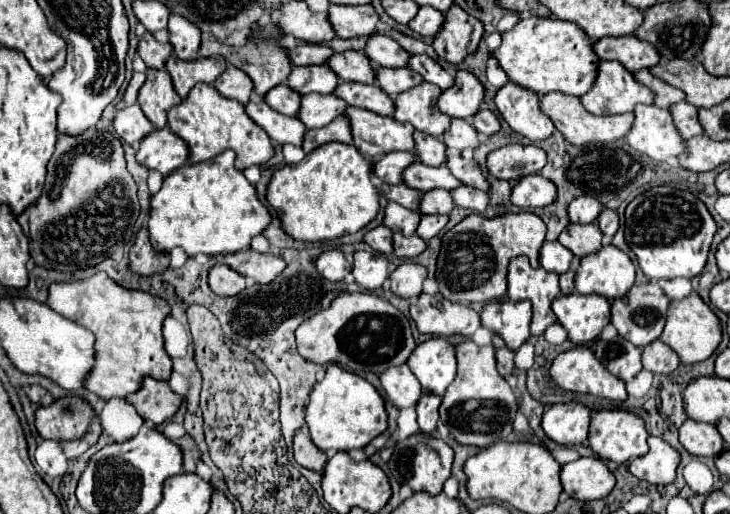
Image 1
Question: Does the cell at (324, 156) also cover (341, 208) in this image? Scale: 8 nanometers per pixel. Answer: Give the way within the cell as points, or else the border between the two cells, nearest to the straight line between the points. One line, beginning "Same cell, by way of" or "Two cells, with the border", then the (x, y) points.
Same cell, by way of (331, 176)

